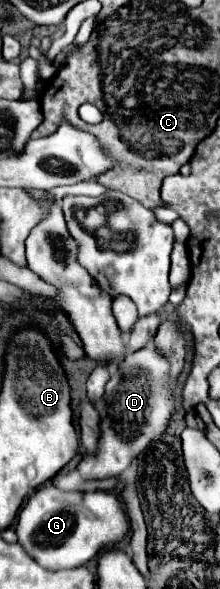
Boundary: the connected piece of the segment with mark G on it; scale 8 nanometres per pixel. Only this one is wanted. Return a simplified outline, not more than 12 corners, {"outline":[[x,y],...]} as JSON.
{"outline":[[44,484],[18,544],[50,570],[88,564],[128,532],[108,492]]}

